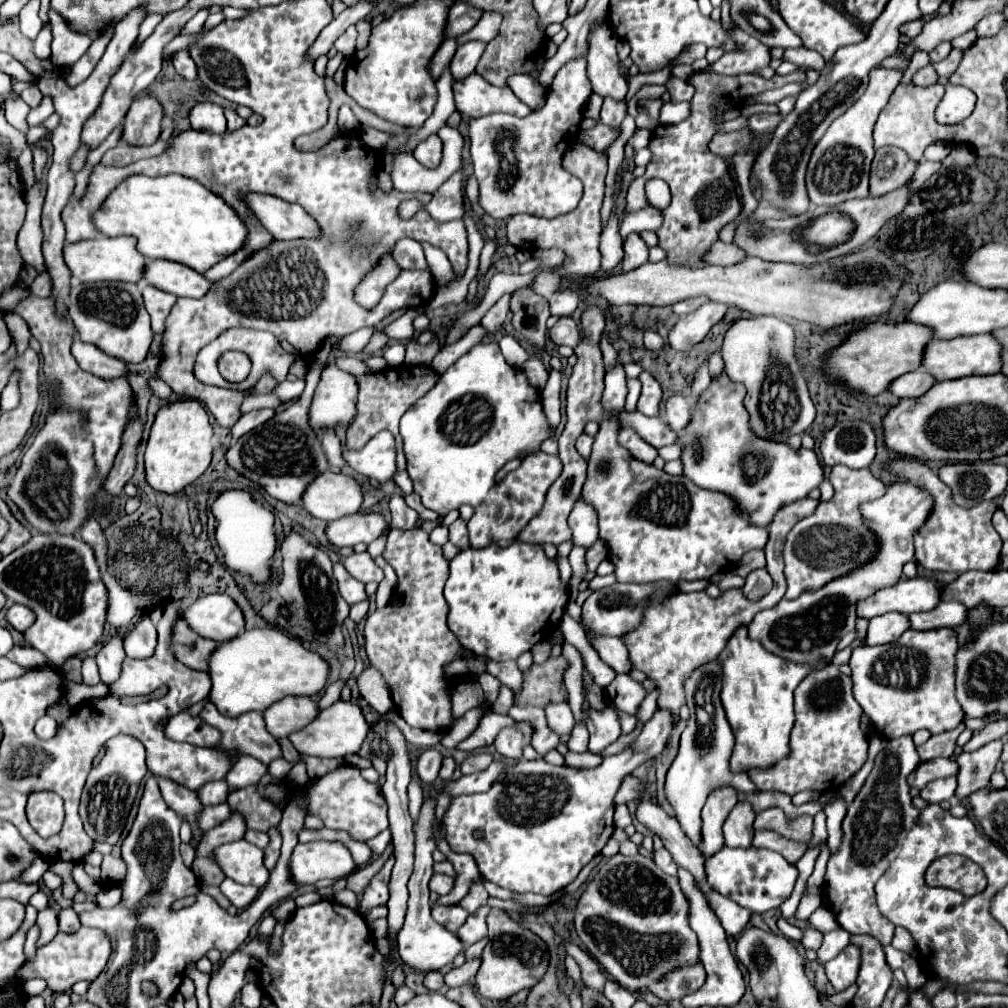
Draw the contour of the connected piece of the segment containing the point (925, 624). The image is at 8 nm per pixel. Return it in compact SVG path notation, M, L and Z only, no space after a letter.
M942 602L930 612L918 612L910 616L914 630L932 630L932 628L958 628L966 622L968 608L958 602Z

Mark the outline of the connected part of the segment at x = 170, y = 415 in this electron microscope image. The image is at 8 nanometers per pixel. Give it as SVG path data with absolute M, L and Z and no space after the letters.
M184 398L162 406L150 430L146 446L146 480L154 490L176 494L204 474L212 460L212 426L202 402Z

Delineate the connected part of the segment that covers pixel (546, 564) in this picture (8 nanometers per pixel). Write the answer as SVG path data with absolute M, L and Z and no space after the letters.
M512 542L502 548L490 544L486 548L464 548L452 560L452 572L444 588L444 598L450 606L448 626L458 636L464 648L470 648L478 656L488 656L490 660L516 660L522 652L530 650L536 642L548 638L556 628L568 604L568 588L562 584L558 566L550 560L542 546Z

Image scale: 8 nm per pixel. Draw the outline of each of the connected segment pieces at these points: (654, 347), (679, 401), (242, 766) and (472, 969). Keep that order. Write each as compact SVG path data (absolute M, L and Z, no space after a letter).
M647 330L644 332L644 348L646 350L652 350L652 352L658 352L658 350L662 350L664 346L664 339L659 334L654 334L654 332Z
M674 394L664 404L666 410L666 422L674 432L680 432L690 422L690 404L684 396Z
M244 754L238 758L238 762L232 766L232 770L226 774L226 782L228 782L228 786L234 786L234 788L246 788L246 786L258 784L266 772L268 772L266 764L262 764L254 756Z
M480 960L466 962L466 964L462 964L460 968L450 970L450 972L444 976L444 982L446 982L446 986L450 986L450 988L452 988L452 986L462 986L462 984L466 984L470 978L476 976L478 968L480 968Z

